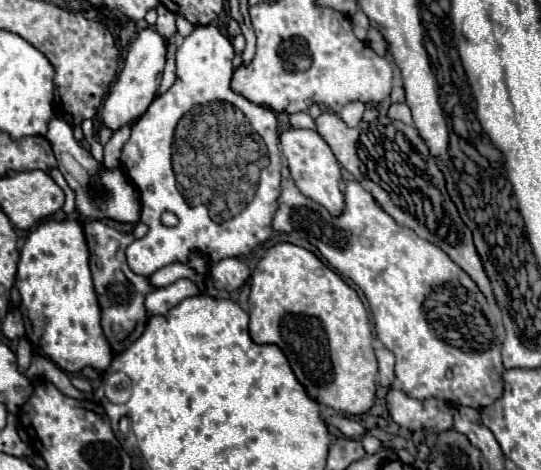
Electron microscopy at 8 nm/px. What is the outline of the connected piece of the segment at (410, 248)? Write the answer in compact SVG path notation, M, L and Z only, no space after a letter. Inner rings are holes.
M283 167L283 175L281 175L281 197L279 197L279 207L277 207L277 213L273 217L273 229L275 231L281 231L281 233L291 233L291 231L297 231L305 241L309 241L311 245L315 245L319 249L319 253L327 259L327 263L339 271L341 275L349 277L367 297L369 301L369 307L371 307L371 313L373 313L373 319L375 319L375 333L377 337L381 339L381 343L395 355L395 377L397 381L401 383L401 389L409 395L409 397L415 397L415 399L427 399L427 397L435 397L435 399L443 399L443 401L451 401L453 405L467 405L467 407L475 407L475 409L483 409L487 405L491 405L495 399L501 397L503 393L503 381L501 381L501 373L505 371L503 363L501 363L501 327L497 327L497 315L493 315L487 307L487 301L485 301L485 295L479 291L477 283L459 267L451 261L451 257L441 251L437 245L421 239L415 231L411 229L405 229L401 225L397 225L379 205L377 201L371 197L371 193L367 193L357 181L345 181L345 209L341 215L331 215L325 207L321 207L319 203L307 199L295 185L291 173L287 167ZM447 369L453 371L453 379L447 379Z

